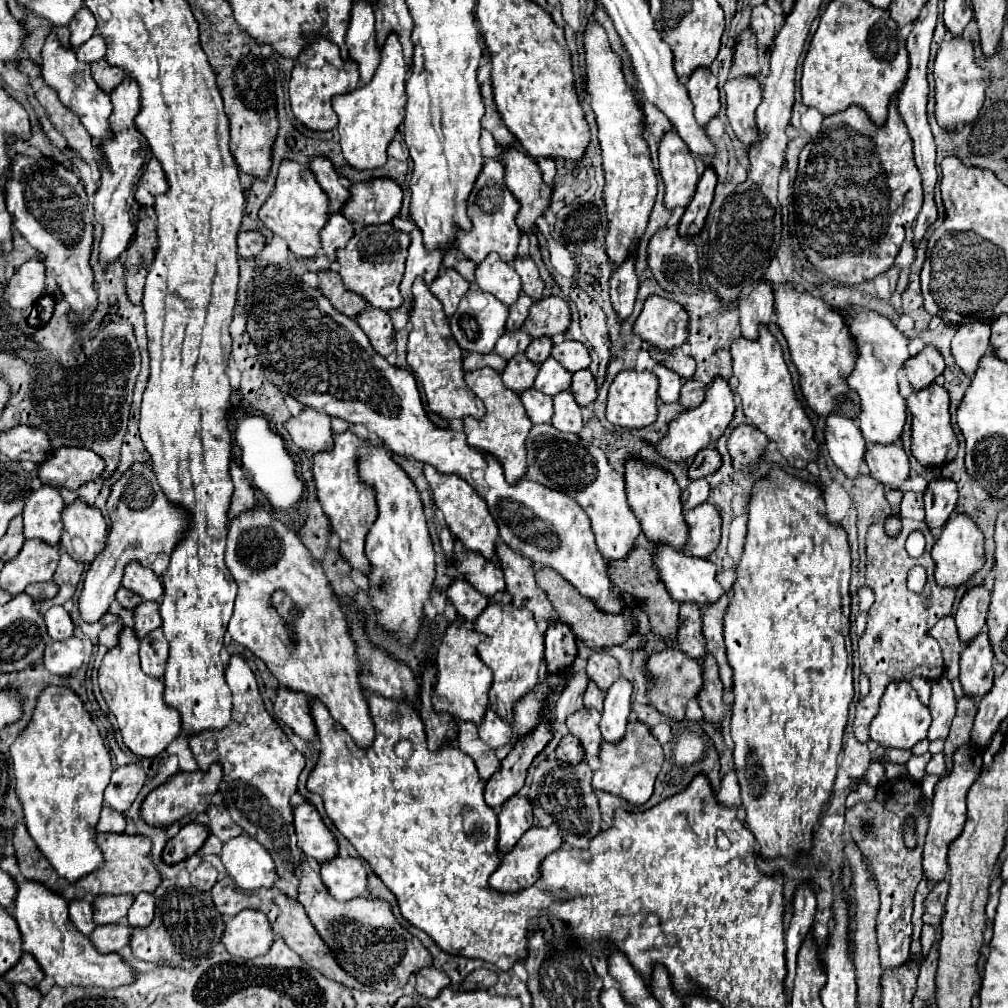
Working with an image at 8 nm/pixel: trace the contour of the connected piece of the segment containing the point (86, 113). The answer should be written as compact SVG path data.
M49 35L45 41L45 47L41 51L43 57L43 79L49 87L53 87L59 95L59 101L63 101L63 105L73 111L81 125L87 129L87 133L99 141L109 141L113 139L111 129L109 129L109 115L111 115L111 101L109 95L105 91L101 91L97 87L97 83L91 77L91 65L89 63L81 63L75 57L73 49L65 49L61 47L61 43L57 41L55 35Z

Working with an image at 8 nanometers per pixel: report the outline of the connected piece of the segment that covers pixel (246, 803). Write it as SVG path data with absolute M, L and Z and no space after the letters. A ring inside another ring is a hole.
M231 657L229 667L225 671L225 681L233 693L233 719L229 725L221 731L203 731L199 735L193 735L189 739L189 747L193 751L193 757L199 759L199 767L205 771L213 763L221 763L223 767L223 779L219 783L219 793L225 797L225 809L229 811L231 819L251 837L257 839L259 845L263 845L277 867L277 875L281 881L287 881L291 875L295 875L297 861L301 861L303 853L297 847L297 837L295 837L295 827L293 827L293 809L291 809L291 795L297 791L297 779L305 767L305 757L291 745L283 729L273 721L273 717L267 713L253 671L241 657Z

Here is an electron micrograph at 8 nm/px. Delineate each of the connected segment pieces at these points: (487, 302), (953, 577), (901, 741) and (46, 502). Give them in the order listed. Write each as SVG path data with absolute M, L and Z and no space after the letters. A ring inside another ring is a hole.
M471 287L465 297L461 299L457 311L453 313L453 317L449 319L453 337L457 339L459 347L463 351L475 351L475 353L491 353L497 339L505 333L505 319L507 319L507 305L501 305L501 301L497 301L493 295Z
M955 513L947 525L941 529L941 537L931 549L931 557L935 561L935 581L941 587L957 587L965 583L977 569L981 569L985 561L985 549L983 549L983 533L975 525L975 521L969 515Z
M891 681L881 697L879 713L871 721L869 735L873 741L877 741L883 747L901 747L901 749L911 749L917 741L927 737L927 729L931 725L931 713L929 709L919 701L915 689L911 687L909 681Z
M41 485L33 491L25 501L23 521L25 521L25 537L41 539L49 545L59 545L61 541L61 513L63 513L61 493L49 485Z

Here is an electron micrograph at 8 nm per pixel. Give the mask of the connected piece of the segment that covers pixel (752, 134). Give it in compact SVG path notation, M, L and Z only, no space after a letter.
M735 77L725 81L725 99L727 99L727 119L747 147L757 141L755 109L761 103L761 85L757 77Z

